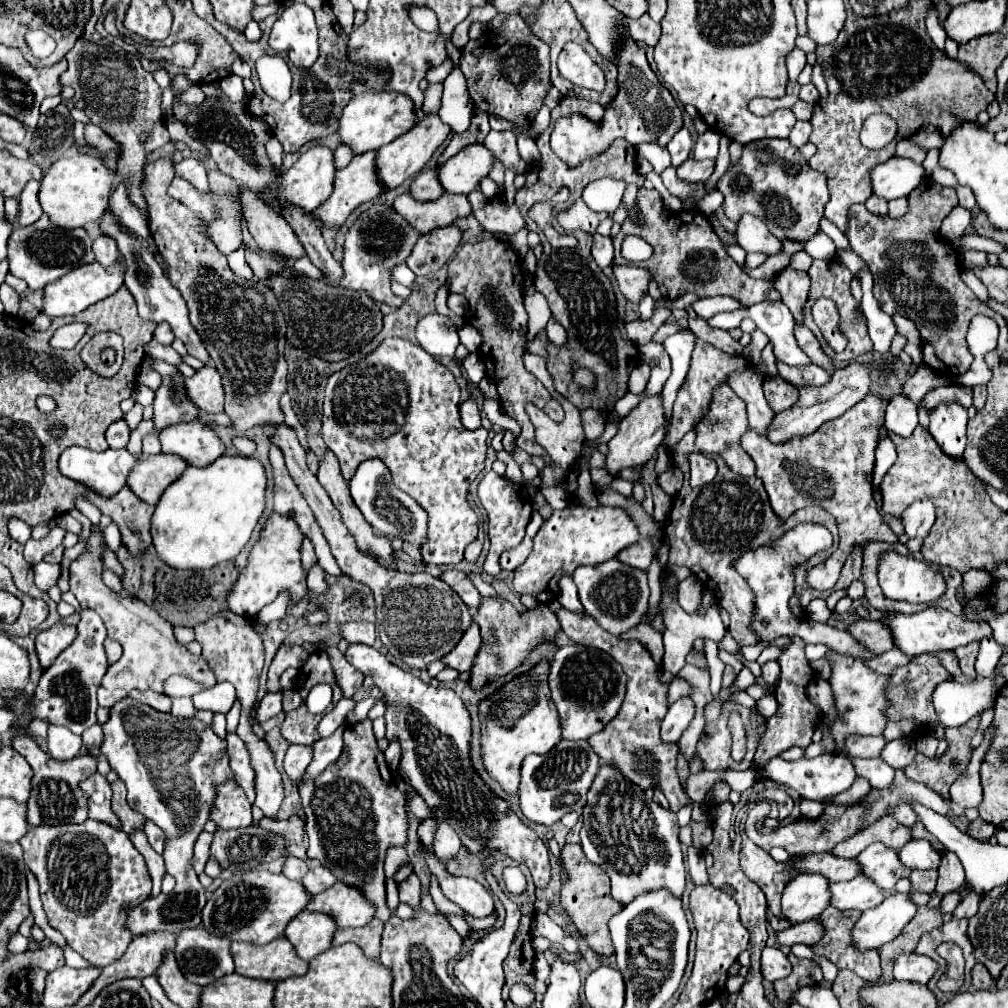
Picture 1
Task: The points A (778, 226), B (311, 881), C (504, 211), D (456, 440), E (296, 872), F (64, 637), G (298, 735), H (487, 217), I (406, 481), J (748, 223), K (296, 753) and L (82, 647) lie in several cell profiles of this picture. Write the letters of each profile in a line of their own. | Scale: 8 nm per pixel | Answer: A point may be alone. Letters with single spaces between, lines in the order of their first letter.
A
B
C H
D I
E
F
G
J
K
L

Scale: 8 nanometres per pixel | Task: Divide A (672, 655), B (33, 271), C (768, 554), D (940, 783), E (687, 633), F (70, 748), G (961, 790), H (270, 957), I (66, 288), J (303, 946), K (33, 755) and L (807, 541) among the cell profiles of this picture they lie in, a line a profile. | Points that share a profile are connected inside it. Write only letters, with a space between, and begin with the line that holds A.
A E
B
C L
D
F
G
H
I
J
K

